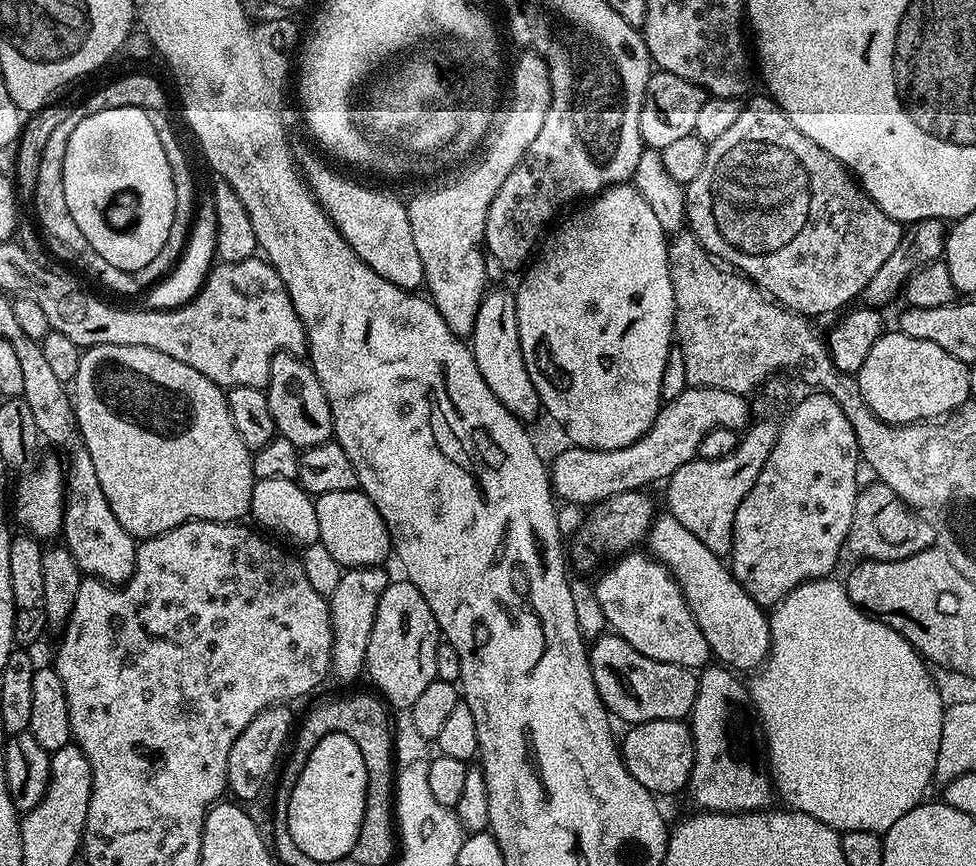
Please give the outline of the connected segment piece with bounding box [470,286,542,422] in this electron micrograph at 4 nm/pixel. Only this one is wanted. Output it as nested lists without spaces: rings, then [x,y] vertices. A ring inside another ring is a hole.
[[[496,286],[485,291],[470,337],[470,347],[482,378],[486,378],[486,386],[494,390],[494,398],[498,398],[498,402],[502,402],[502,406],[506,406],[506,410],[510,410],[510,414],[517,416],[521,422],[529,422],[536,415],[541,415],[542,405],[522,358],[515,295],[502,287]]]

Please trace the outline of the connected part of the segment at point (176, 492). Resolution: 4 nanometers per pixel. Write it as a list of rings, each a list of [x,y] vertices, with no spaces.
[[[146,346],[85,348],[81,351],[78,374],[74,381],[74,407],[76,426],[80,429],[80,437],[83,438],[84,445],[88,447],[90,462],[94,462],[94,470],[98,474],[102,494],[106,494],[106,502],[110,502],[110,510],[114,510],[114,518],[122,522],[122,530],[129,532],[137,541],[148,540],[151,536],[157,536],[166,530],[174,530],[174,526],[182,526],[191,520],[240,522],[249,515],[252,506],[252,488],[257,481],[256,475],[252,473],[253,453],[248,451],[246,442],[242,442],[238,430],[234,430],[234,418],[230,418],[225,389],[219,384],[210,382],[206,374],[198,374],[194,366],[186,366],[186,362],[178,362],[178,358],[170,358],[170,354],[162,354]]]

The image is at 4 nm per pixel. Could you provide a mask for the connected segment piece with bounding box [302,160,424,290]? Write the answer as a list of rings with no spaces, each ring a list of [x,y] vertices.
[[[320,160],[314,161],[312,168],[305,167],[302,175],[308,187],[316,195],[318,203],[324,208],[324,213],[332,219],[334,226],[342,234],[342,238],[346,238],[354,254],[358,254],[358,258],[366,262],[366,266],[370,266],[374,274],[386,278],[386,282],[405,290],[416,290],[419,289],[416,287],[424,284],[422,258],[418,258],[418,249],[414,247],[414,234],[410,234],[408,205],[403,199],[400,201],[398,197],[391,196],[390,193],[383,192],[380,188],[367,188],[366,185],[359,184],[356,180],[347,180],[346,177],[331,172]]]

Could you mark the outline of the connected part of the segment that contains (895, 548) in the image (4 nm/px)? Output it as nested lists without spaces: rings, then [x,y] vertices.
[[[872,482],[869,488],[861,487],[856,493],[854,518],[850,522],[846,548],[860,560],[890,562],[918,554],[934,542],[936,534],[901,496],[890,490],[890,486]]]

